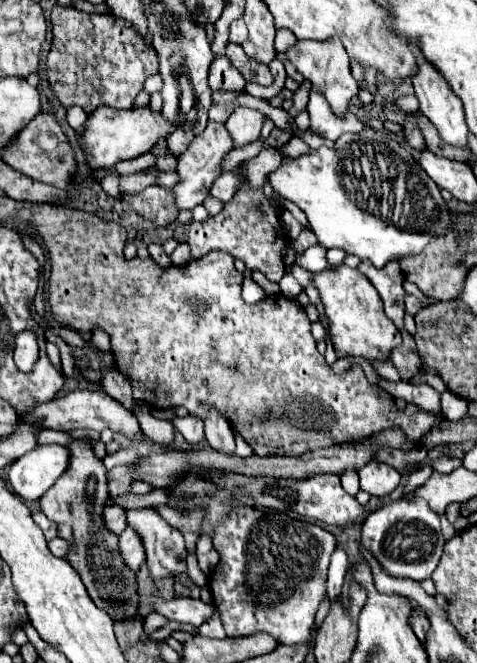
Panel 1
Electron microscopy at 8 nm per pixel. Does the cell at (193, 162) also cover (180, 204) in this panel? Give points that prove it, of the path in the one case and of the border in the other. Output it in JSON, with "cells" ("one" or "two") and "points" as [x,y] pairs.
{"cells":"one","points":[[193,183]]}

